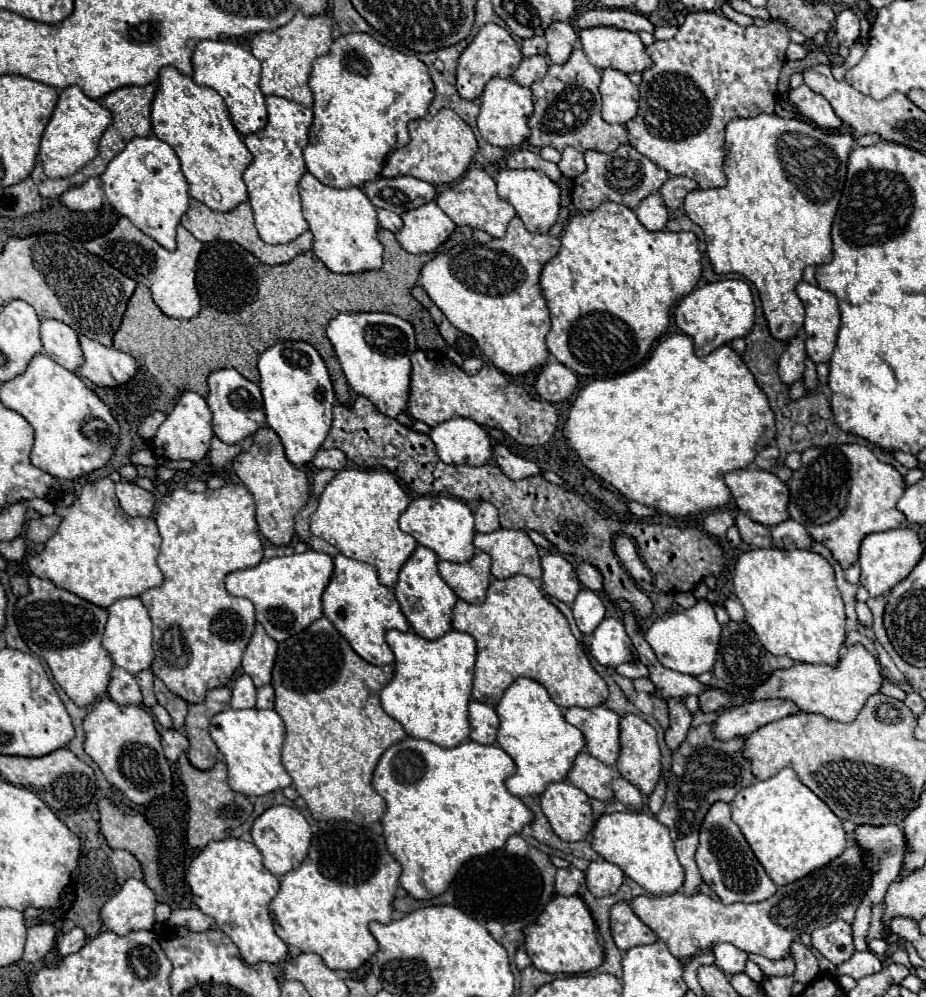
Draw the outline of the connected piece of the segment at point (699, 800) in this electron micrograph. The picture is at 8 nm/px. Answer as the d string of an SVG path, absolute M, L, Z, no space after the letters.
M703 723L699 727L691 727L687 739L673 751L673 763L667 779L667 797L661 811L657 813L657 821L667 825L671 831L679 863L685 869L683 891L687 895L697 893L697 887L701 885L701 873L695 863L701 819L715 801L731 803L741 789L755 781L751 773L751 761L743 757L745 739L747 737L733 737L729 741L719 741L713 735L713 725Z

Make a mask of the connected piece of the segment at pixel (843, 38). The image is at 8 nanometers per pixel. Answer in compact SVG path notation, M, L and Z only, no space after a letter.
M843 9L835 17L835 33L841 45L851 47L859 39L859 17L851 9Z

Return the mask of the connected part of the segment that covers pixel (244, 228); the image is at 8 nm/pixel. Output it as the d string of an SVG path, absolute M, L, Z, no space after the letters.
M191 199L191 205L189 205L189 211L183 215L181 219L181 225L199 241L203 243L213 243L213 241L229 241L229 243L239 243L241 247L245 247L249 253L253 253L257 259L261 259L263 263L267 265L277 265L277 263L289 263L291 259L295 259L299 253L305 253L313 247L313 233L307 231L303 233L301 237L297 237L295 241L291 243L285 243L285 245L267 245L265 241L261 241L257 229L255 229L255 223L253 223L253 211L251 211L251 205L249 203L241 203L237 209L229 211L229 213L217 213L217 211L211 211L207 205Z

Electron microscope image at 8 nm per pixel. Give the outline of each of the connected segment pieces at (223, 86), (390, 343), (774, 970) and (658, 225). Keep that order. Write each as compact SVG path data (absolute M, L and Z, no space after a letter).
M201 41L193 53L193 69L193 81L197 85L211 87L225 99L233 125L243 137L257 133L267 125L265 97L259 89L261 63L251 55L251 51L245 51L231 41Z
M341 313L329 321L327 337L355 393L367 397L387 417L397 417L407 409L411 387L409 357L417 349L409 321L391 313Z
M750 953L748 954L748 959L751 959L759 965L759 967L763 969L766 977L789 976L793 975L793 971L795 971L795 961L793 961L793 957L785 957L785 959L779 959L779 961L771 961L771 959L767 959L767 957Z
M653 193L649 197L645 197L637 209L635 209L635 215L637 219L643 223L645 229L649 231L661 231L665 229L667 225L667 219L669 219L669 211L661 199L659 193Z

